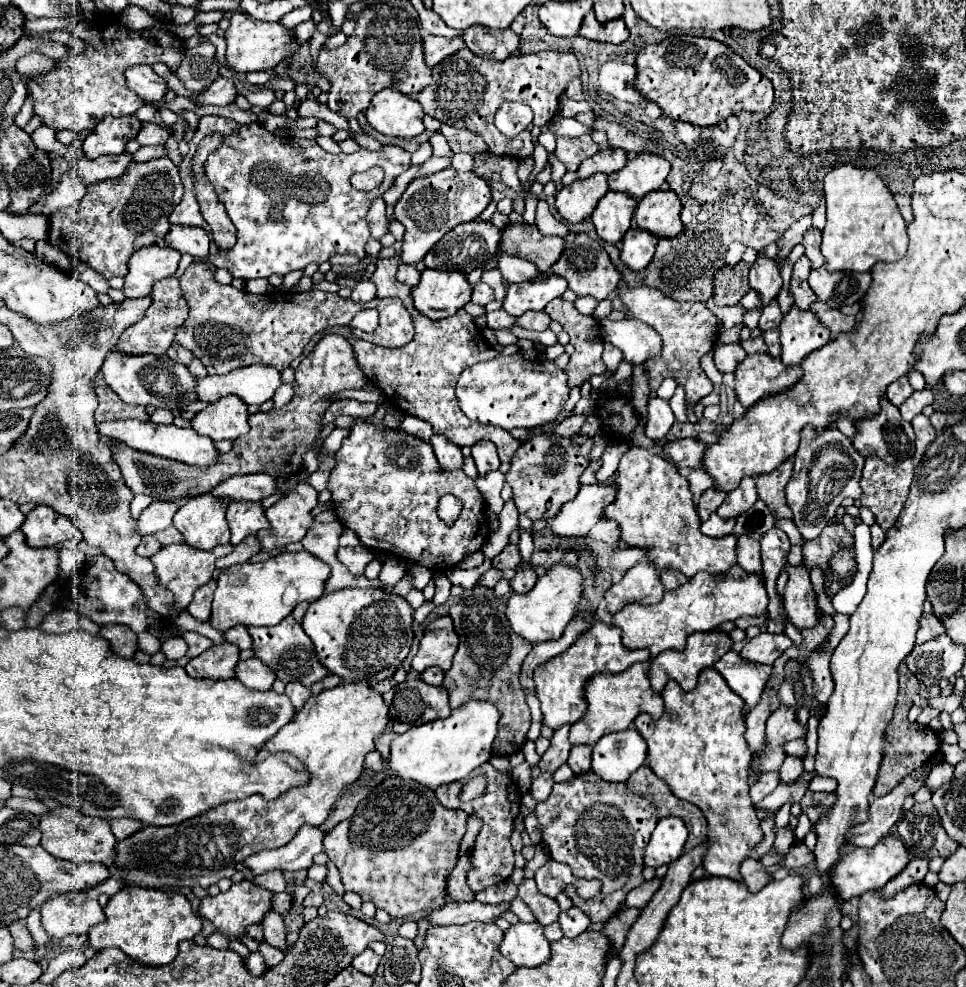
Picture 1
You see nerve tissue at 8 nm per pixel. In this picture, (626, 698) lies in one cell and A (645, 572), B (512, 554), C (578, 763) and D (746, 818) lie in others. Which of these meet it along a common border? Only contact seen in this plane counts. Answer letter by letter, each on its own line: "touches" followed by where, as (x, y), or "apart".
A: apart
B: apart
C: touches (583, 744)
D: touches (649, 714)

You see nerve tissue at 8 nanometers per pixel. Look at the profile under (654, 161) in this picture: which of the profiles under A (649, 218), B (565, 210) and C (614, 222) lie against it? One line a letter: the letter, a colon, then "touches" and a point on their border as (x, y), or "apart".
A: touches (648, 193)
B: touches (607, 182)
C: touches (624, 192)

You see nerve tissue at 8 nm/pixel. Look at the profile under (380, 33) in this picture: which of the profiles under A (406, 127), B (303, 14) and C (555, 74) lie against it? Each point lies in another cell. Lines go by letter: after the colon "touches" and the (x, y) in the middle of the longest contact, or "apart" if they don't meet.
A: touches (389, 88)
B: apart
C: touches (426, 86)

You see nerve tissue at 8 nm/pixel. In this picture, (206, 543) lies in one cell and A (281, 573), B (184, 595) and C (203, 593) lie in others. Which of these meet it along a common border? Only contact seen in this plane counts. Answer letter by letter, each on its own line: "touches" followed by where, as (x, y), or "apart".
A: apart
B: touches (195, 547)
C: apart

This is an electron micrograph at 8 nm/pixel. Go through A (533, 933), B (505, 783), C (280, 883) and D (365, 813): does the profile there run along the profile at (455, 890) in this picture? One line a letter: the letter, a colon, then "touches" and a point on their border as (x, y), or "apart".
A: apart
B: touches (467, 874)
C: apart
D: touches (449, 876)

